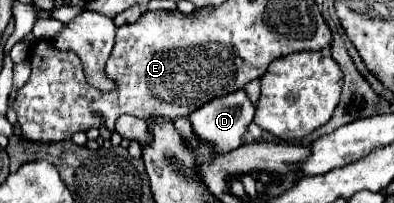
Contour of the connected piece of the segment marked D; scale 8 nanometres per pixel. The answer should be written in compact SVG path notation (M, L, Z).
M237 91L233 95L225 95L225 99L205 103L205 107L195 111L189 119L197 137L215 143L217 153L225 153L241 145L241 137L253 121L253 115L253 103L247 99L245 91Z

